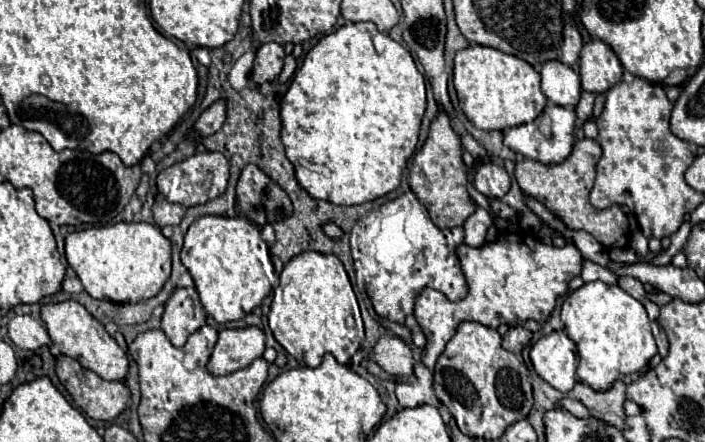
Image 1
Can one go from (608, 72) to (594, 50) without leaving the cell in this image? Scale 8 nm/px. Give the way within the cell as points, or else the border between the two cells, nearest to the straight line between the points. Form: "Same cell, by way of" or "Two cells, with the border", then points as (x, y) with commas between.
Same cell, by way of (602, 60)

